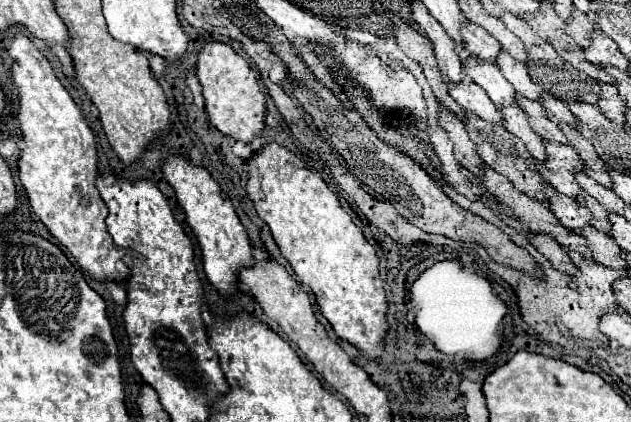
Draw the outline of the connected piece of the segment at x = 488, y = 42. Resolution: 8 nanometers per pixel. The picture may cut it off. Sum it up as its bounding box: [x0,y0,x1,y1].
[463,21,501,63]

